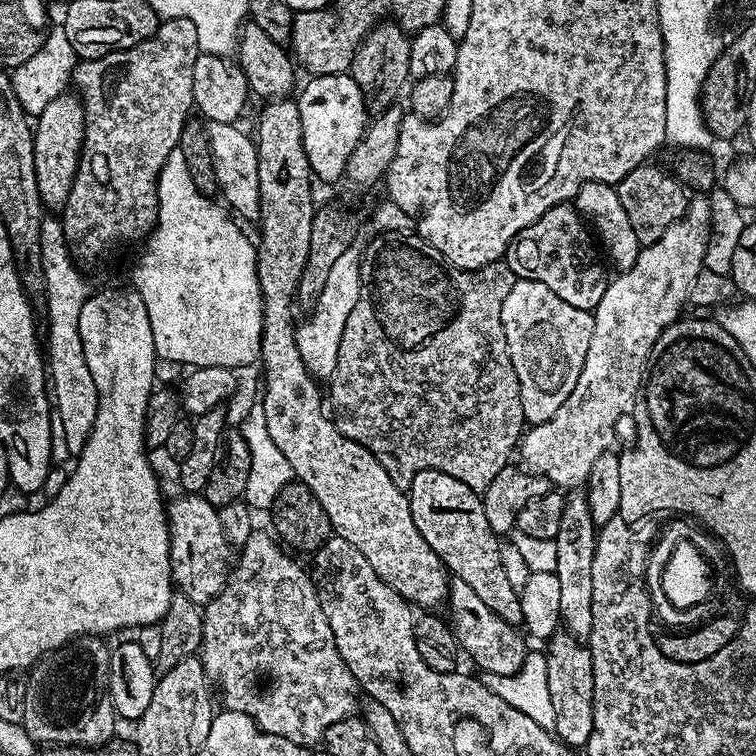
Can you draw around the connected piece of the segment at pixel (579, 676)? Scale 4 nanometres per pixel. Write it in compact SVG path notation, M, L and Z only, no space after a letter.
M557 630L547 641L549 688L554 706L554 735L569 748L583 749L594 726L594 670L592 649L567 630Z

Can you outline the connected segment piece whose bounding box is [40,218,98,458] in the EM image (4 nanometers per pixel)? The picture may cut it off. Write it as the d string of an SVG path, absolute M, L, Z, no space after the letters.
M45 218L40 223L42 230L42 270L44 271L43 303L48 303L48 340L46 336L46 372L50 377L50 396L54 401L54 409L62 417L63 431L72 458L79 457L86 446L90 432L94 426L94 418L98 414L98 390L94 386L94 377L90 375L90 366L86 366L86 354L82 350L82 334L78 334L78 314L82 314L82 302L90 294L90 287L79 272L77 261L64 237L64 226L59 219Z

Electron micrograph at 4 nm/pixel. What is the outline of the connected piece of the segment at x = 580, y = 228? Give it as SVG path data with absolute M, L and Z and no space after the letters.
M571 203L555 205L510 242L506 262L517 280L542 282L564 302L580 310L595 311L605 294L608 273L596 258L598 250L583 217Z

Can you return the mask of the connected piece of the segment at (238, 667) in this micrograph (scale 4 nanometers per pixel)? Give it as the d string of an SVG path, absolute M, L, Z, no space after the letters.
M260 530L252 531L250 538L246 538L244 547L239 549L238 556L240 556L240 561L237 564L235 561L234 567L229 571L226 586L213 600L203 605L204 638L198 655L204 664L209 681L214 682L215 687L216 684L220 687L220 692L224 695L223 707L227 711L246 714L256 723L257 728L261 728L264 732L269 732L270 734L278 734L278 738L290 738L290 742L298 742L305 746L316 746L323 741L326 730L330 726L334 726L334 722L351 716L357 711L356 692L358 693L358 685L354 674L346 666L342 654L338 654L338 646L334 642L334 634L330 630L330 622L326 622L326 614L322 614L322 606L320 605L320 599L316 593L316 586L312 582L311 575L305 569L303 572L287 556L289 553L272 536L271 538L266 533L260 532Z

